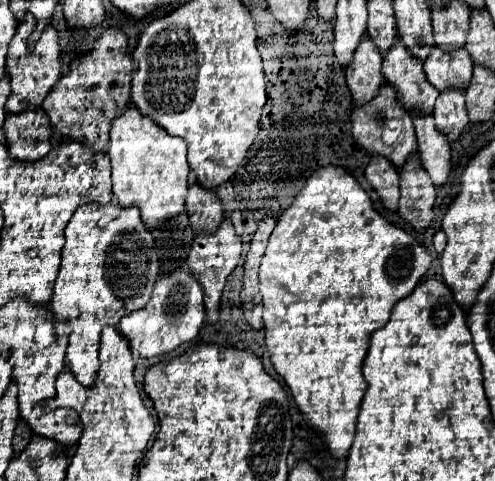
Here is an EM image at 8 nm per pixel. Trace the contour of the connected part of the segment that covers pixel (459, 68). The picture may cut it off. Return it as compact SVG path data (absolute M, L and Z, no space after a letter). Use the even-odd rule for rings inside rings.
M433 48L433 52L425 60L427 80L437 88L467 88L471 80L473 60L465 48L455 48L451 52L443 52Z

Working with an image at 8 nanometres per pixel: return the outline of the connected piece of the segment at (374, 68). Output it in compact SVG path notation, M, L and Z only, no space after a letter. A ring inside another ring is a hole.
M363 36L357 54L353 54L353 64L345 68L345 76L353 102L365 104L377 94L377 88L385 78L381 74L381 52L377 52L377 46L369 40L369 36Z

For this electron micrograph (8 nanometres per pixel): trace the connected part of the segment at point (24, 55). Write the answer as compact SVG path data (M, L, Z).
M25 16L25 20L19 22L17 32L13 40L9 42L9 52L7 52L7 72L11 78L11 94L7 98L5 110L7 112L21 112L25 108L37 108L41 106L45 94L53 88L57 78L61 76L61 48L59 48L59 34L57 30L47 24L43 30L43 36L37 40L35 48L27 48L29 36L35 30L35 20L33 16Z

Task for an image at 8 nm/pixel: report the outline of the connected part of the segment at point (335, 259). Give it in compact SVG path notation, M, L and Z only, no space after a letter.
M329 164L317 168L305 180L303 190L297 192L293 204L277 218L259 268L265 344L277 374L287 382L307 424L325 436L327 446L337 458L347 456L353 444L359 404L367 390L361 366L369 348L369 336L387 324L393 304L417 286L429 266L429 250L407 230L385 220L373 208L369 194L357 178L343 166Z

